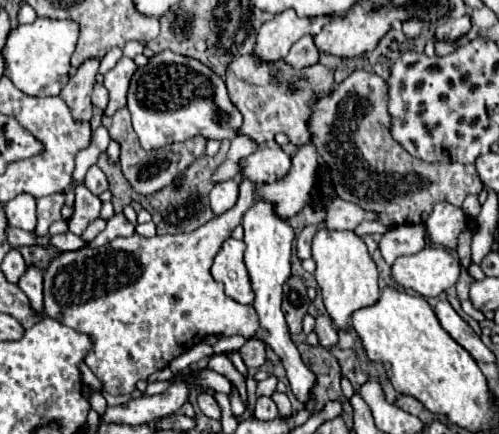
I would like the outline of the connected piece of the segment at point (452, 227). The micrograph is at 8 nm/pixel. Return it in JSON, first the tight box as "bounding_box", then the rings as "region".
{"bounding_box":[424,202,476,250],"region":[[[436,202],[424,226],[428,230],[430,242],[448,250],[456,250],[458,236],[462,232],[476,228],[474,222],[462,212],[462,208],[452,206],[448,202]]]}

